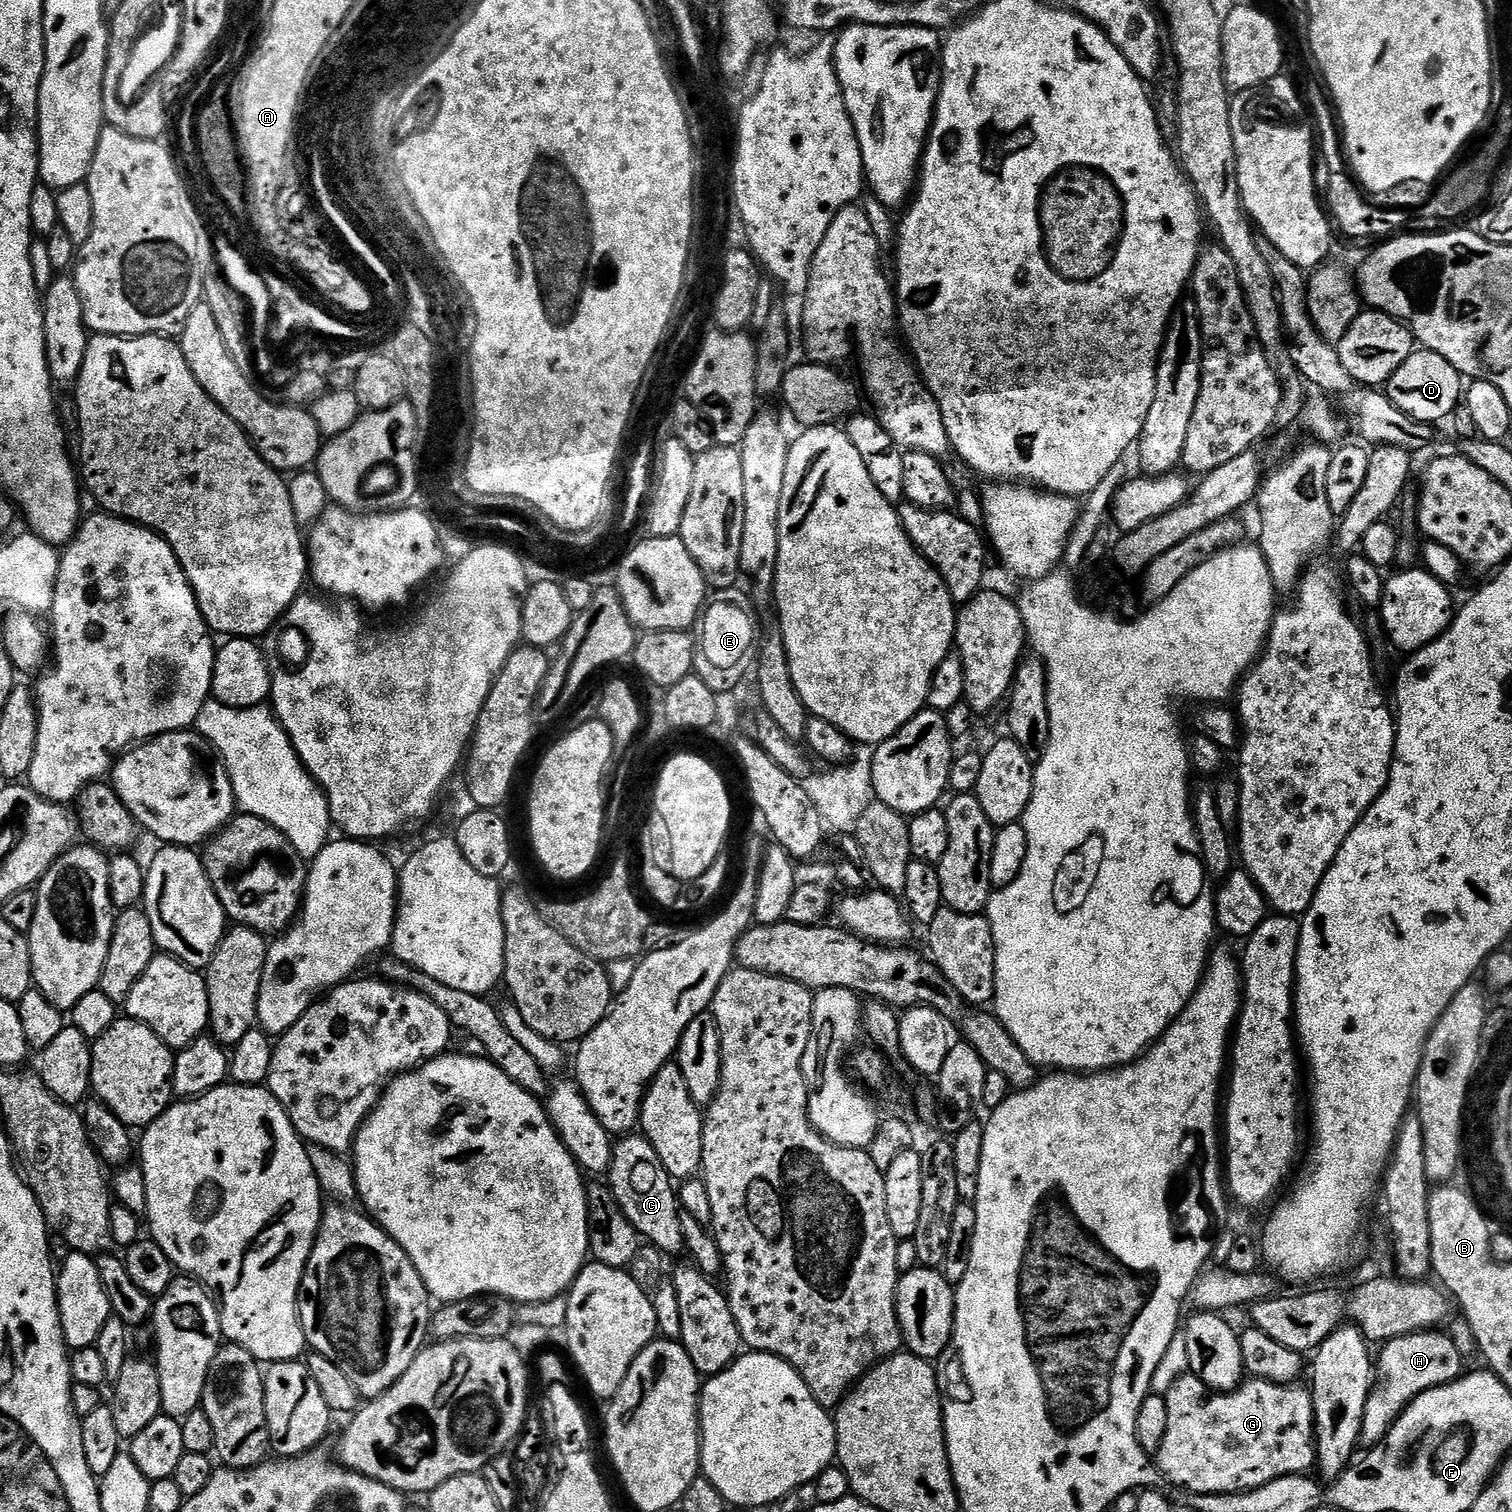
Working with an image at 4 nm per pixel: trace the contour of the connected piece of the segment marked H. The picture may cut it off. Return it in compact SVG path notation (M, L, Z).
M1440 1330L1417 1332L1414 1336L1389 1340L1379 1349L1380 1356L1378 1352L1374 1360L1372 1393L1368 1396L1366 1414L1362 1418L1361 1445L1379 1444L1380 1439L1392 1429L1392 1423L1404 1413L1414 1398L1418 1398L1418 1394L1460 1379L1462 1361L1455 1339L1442 1333Z

